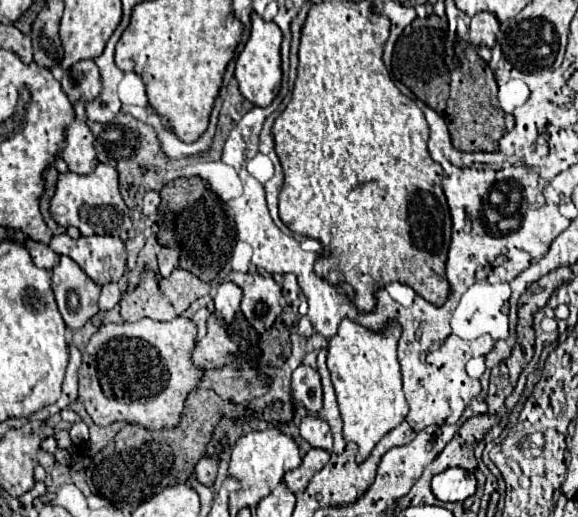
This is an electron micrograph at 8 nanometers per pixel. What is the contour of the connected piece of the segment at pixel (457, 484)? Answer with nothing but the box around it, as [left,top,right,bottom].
[431,467,477,501]

